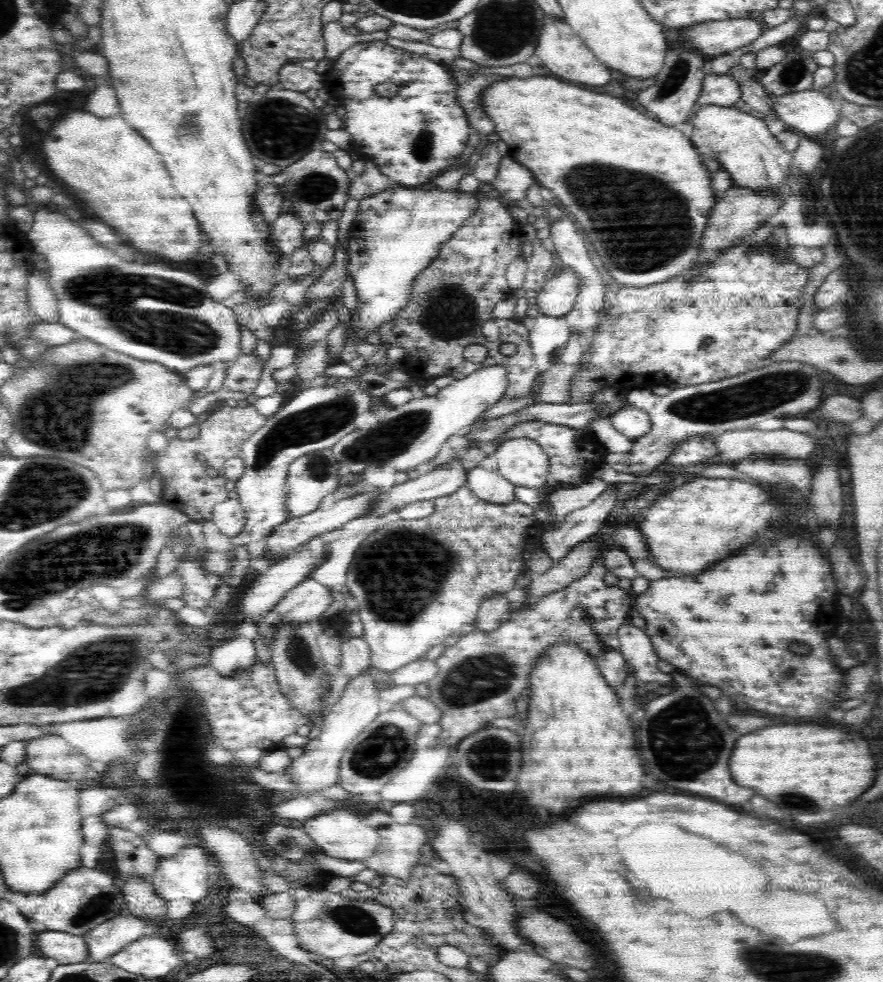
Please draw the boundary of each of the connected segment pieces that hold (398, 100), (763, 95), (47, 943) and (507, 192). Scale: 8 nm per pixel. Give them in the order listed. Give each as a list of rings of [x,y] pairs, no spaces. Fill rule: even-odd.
[[[374,39],[372,42],[358,42],[346,49],[338,60],[333,62],[328,80],[328,90],[338,96],[341,105],[346,109],[343,124],[346,131],[352,135],[351,151],[378,165],[380,171],[390,177],[394,186],[431,187],[424,182],[454,166],[460,153],[467,147],[468,136],[472,132],[471,126],[463,107],[457,102],[458,84],[451,75],[450,67],[446,65],[432,62],[426,56],[384,45],[382,40]],[[382,82],[397,84],[397,94],[390,98],[379,96],[374,86]]]
[[[736,64],[732,67],[728,73],[734,75],[740,83],[741,98],[749,104],[753,109],[760,112],[763,116],[763,120],[770,120],[776,116],[776,111],[774,111],[774,101],[772,97],[764,90],[760,81],[752,78],[753,70],[742,69],[740,64]]]
[[[40,932],[38,950],[48,958],[55,958],[59,964],[84,962],[89,957],[88,947],[83,936],[64,932]]]
[[[506,151],[492,180],[493,189],[498,192],[498,196],[502,196],[506,202],[523,199],[528,187],[534,183],[536,182],[532,171],[524,168]]]

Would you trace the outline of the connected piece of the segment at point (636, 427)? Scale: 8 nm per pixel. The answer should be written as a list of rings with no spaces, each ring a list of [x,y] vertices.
[[[631,403],[620,407],[611,416],[611,421],[618,432],[634,440],[643,437],[651,429],[650,415]]]

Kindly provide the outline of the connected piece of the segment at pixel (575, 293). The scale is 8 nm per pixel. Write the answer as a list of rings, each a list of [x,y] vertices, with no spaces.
[[[562,266],[561,269],[555,268],[544,284],[542,291],[536,297],[538,302],[534,313],[544,316],[565,316],[573,309],[579,296],[580,279],[570,268]]]

